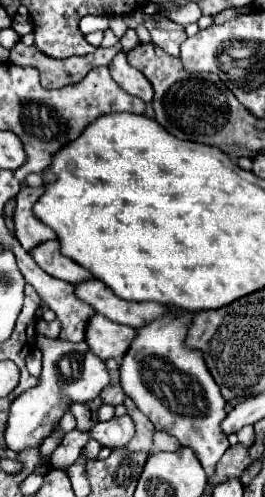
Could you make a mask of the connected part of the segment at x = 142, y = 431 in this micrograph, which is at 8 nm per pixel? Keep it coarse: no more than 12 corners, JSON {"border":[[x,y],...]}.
{"border":[[131,399],[125,407],[137,429],[129,451],[153,449],[153,423]]}

